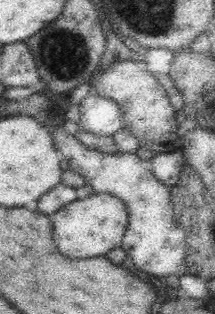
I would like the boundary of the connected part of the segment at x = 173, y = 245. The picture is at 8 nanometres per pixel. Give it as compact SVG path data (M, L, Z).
M61 125L49 127L49 130L60 158L67 160L69 168L79 173L85 184L92 186L95 193L113 195L126 204L128 222L121 246L133 260L139 274L144 277L166 278L171 274L183 276L187 273L187 234L175 216L170 187L165 186L151 172L149 163L142 161L137 153L113 155L88 149Z

